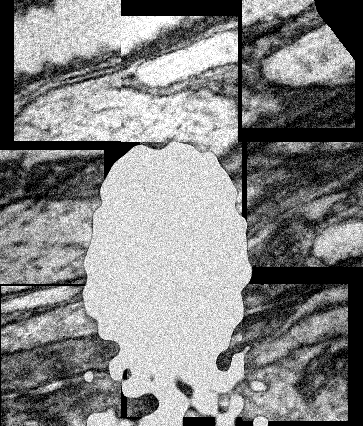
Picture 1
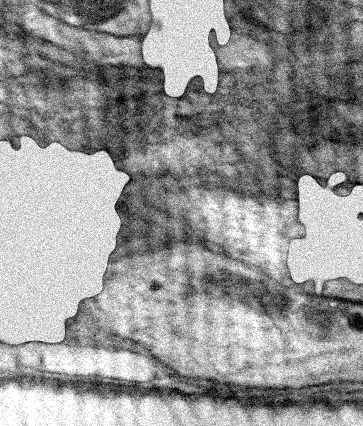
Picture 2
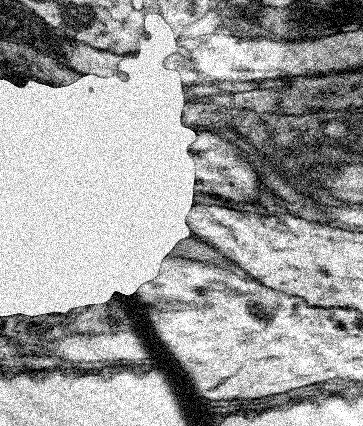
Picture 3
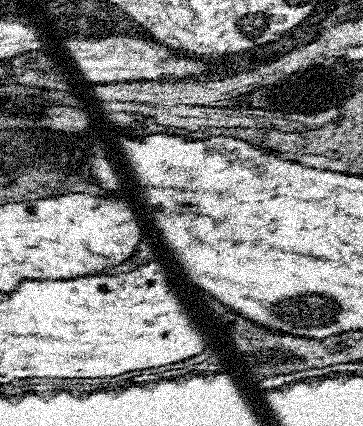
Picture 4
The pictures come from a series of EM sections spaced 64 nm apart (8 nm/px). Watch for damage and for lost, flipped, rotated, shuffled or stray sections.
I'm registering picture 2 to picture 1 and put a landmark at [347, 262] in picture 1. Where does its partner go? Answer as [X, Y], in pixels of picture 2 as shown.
[66, 77]

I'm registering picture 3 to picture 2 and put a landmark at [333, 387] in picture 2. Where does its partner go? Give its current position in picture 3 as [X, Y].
[321, 385]

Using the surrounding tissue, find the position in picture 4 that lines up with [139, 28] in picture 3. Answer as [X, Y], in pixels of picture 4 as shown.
[183, 25]

